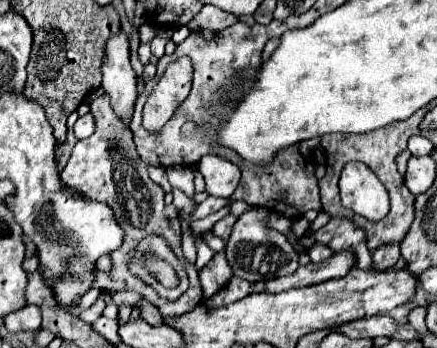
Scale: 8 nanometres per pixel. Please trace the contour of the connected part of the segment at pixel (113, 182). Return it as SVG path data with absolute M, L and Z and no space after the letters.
M102 95L102 97L94 99L92 105L90 105L90 113L96 119L96 131L88 139L80 139L76 143L68 165L60 173L60 179L62 179L62 183L68 189L78 191L84 199L106 203L114 211L114 219L118 221L118 225L124 229L122 245L118 249L110 251L112 273L108 275L108 273L104 273L100 269L94 269L96 281L92 283L92 287L100 289L100 291L126 291L126 289L128 291L136 291L136 293L140 293L145 299L158 307L158 311L160 311L163 317L176 317L180 313L186 313L188 309L194 309L202 301L202 289L200 289L200 279L198 279L196 265L186 263L186 267L188 267L186 271L188 271L188 277L190 277L190 287L188 287L188 291L178 301L164 301L164 299L160 299L152 287L144 285L140 279L136 279L128 271L130 251L134 249L134 245L142 237L146 237L150 233L162 235L168 241L168 245L172 247L172 251L176 253L176 257L184 259L182 245L180 245L178 211L176 209L168 209L168 205L164 203L162 187L156 185L148 177L144 161L140 159L140 155L136 155L132 133L130 133L130 129L124 129L120 125L120 119L116 117L116 113L110 107L108 95Z

